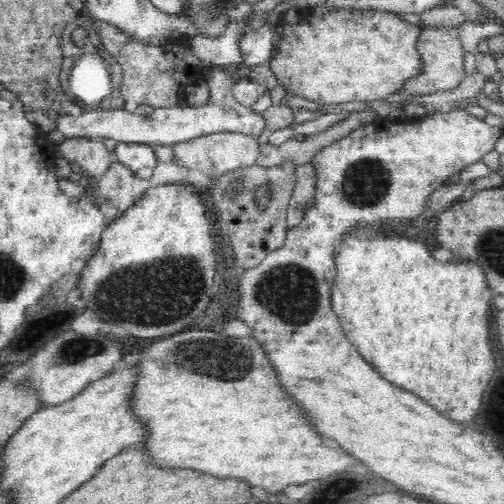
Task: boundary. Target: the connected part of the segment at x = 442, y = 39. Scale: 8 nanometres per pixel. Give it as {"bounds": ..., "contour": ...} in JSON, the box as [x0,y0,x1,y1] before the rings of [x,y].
{"bounds":[400,28,467,96],"contour":[[[426,28],[421,30],[416,48],[422,55],[422,61],[424,61],[422,72],[414,78],[408,78],[400,92],[418,96],[441,90],[450,90],[460,86],[460,82],[463,82],[467,77],[466,71],[464,71],[465,52],[460,37],[448,34],[445,29]]]}

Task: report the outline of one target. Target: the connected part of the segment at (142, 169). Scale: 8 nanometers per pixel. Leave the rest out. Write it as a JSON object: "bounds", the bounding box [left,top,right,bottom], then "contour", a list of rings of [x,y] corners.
{"bounds":[113,143,158,180],"contour":[[[117,143],[113,156],[124,166],[132,170],[138,178],[148,180],[153,175],[158,159],[154,155],[154,148],[149,144]]]}

